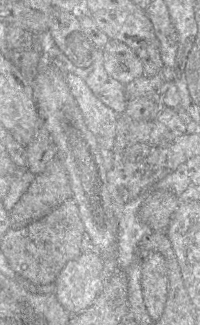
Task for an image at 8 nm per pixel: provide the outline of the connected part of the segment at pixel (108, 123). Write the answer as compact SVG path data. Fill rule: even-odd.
M68 73L67 84L84 117L88 129L96 137L107 170L113 166L112 149L119 116L102 103L79 76Z

